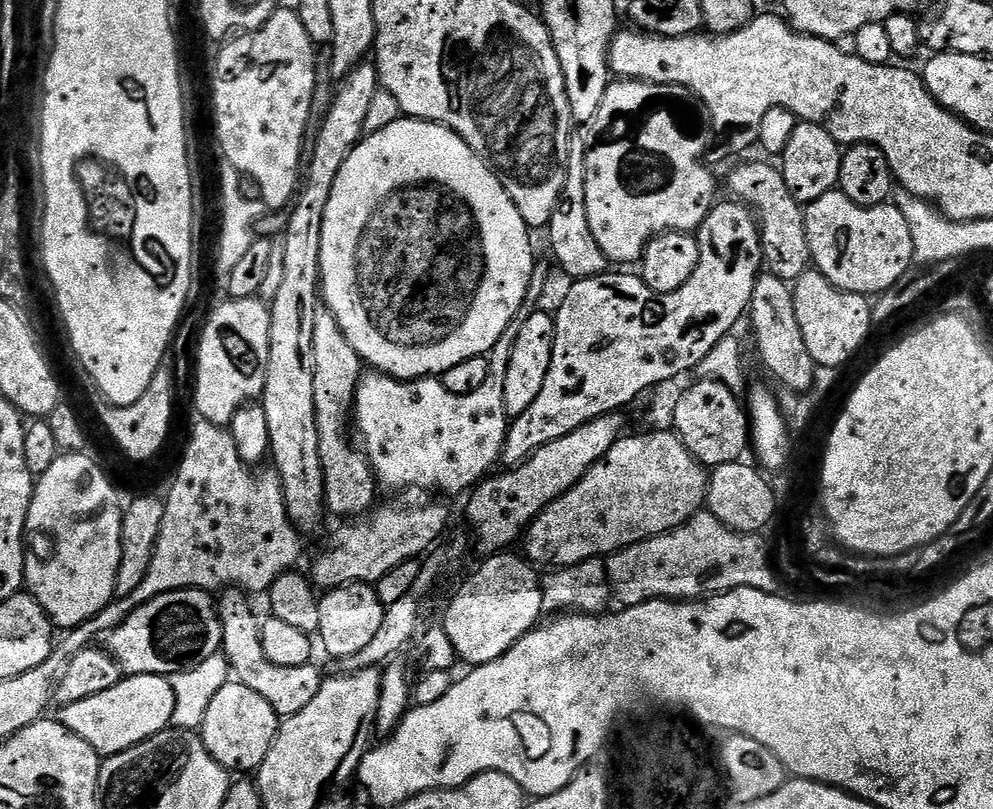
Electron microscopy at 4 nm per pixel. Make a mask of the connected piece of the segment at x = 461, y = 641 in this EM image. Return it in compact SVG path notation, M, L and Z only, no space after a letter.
M492 554L460 589L444 612L442 626L454 642L454 650L468 666L494 662L506 654L541 619L543 590L537 569L523 555Z

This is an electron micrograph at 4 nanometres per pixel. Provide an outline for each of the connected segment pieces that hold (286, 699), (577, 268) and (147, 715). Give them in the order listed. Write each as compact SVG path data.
M235 586L221 591L218 596L218 611L222 630L222 653L228 662L231 675L239 683L250 686L250 690L254 690L254 694L262 694L262 698L266 698L266 702L270 702L270 706L274 706L277 716L283 718L298 714L298 710L303 710L318 695L318 690L322 686L325 677L315 668L315 663L312 662L302 666L274 666L274 662L270 662L270 658L266 658L266 650L262 650L260 624L258 619L256 620L255 614L252 613L251 602L247 599L251 600L241 589Z
M573 139L568 145L568 177L566 186L562 186L562 194L558 198L558 206L554 206L554 214L550 214L550 222L546 229L548 244L552 247L552 256L556 264L572 276L573 281L585 280L591 276L603 276L609 271L610 261L602 254L602 246L594 242L594 233L590 231L590 217L586 214L586 178L584 177L585 141Z
M142 674L141 676L125 675L110 690L102 690L102 694L94 694L90 698L82 698L82 702L65 704L59 709L58 719L78 738L90 742L101 757L122 754L122 750L130 750L138 746L138 742L146 742L154 738L172 723L175 714L175 696L171 689L169 677Z

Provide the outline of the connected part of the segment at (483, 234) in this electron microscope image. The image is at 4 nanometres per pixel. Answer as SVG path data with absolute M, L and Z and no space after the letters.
M401 118L398 122L394 122L394 126L386 126L386 130L367 133L360 143L353 148L351 154L346 158L346 162L342 162L342 170L338 170L338 178L334 178L334 186L330 190L330 202L326 202L326 218L322 222L322 254L320 255L322 300L334 314L338 326L342 326L342 334L346 334L346 342L350 342L350 346L354 346L354 350L360 356L361 361L369 369L384 372L387 376L392 376L396 380L440 378L443 377L446 370L450 370L450 366L458 366L458 362L466 362L466 358L488 356L492 351L492 347L499 344L506 326L510 326L510 322L518 314L518 310L528 300L528 287L532 281L532 269L534 267L532 240L528 235L530 235L528 224L522 218L522 214L518 214L518 206L514 206L510 194L506 194L499 176L488 167L487 162L481 156L474 154L474 150L470 150L470 146L466 146L466 142L459 134L442 124L432 124L429 120Z

